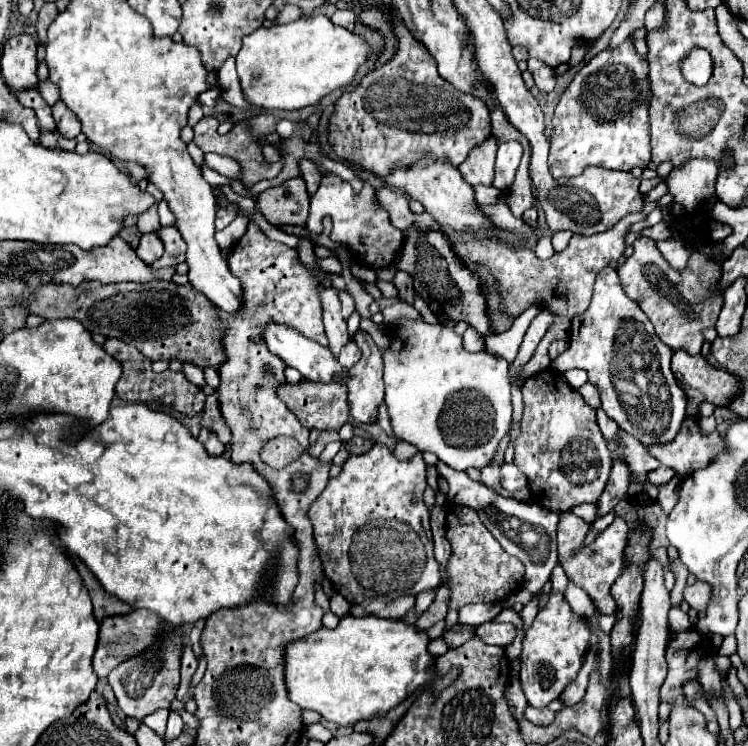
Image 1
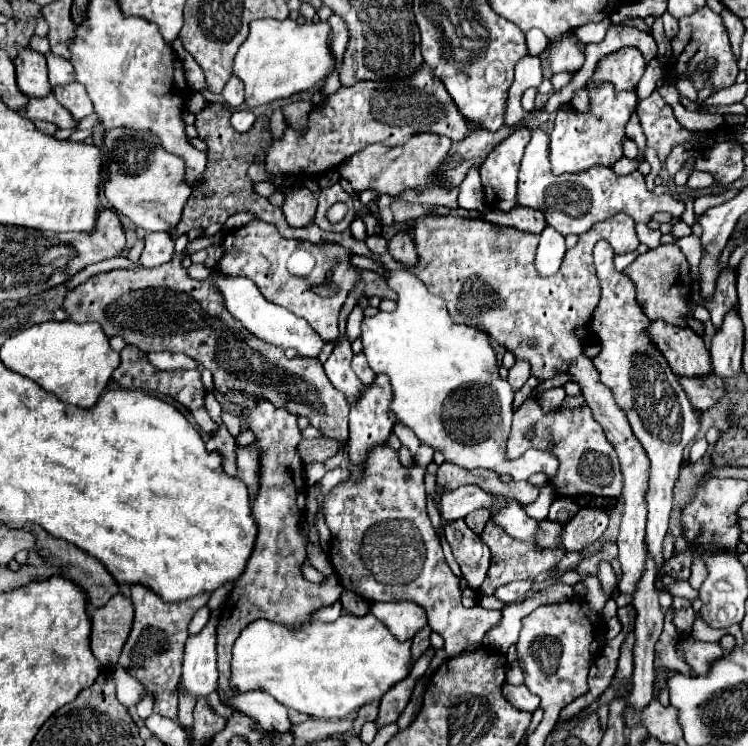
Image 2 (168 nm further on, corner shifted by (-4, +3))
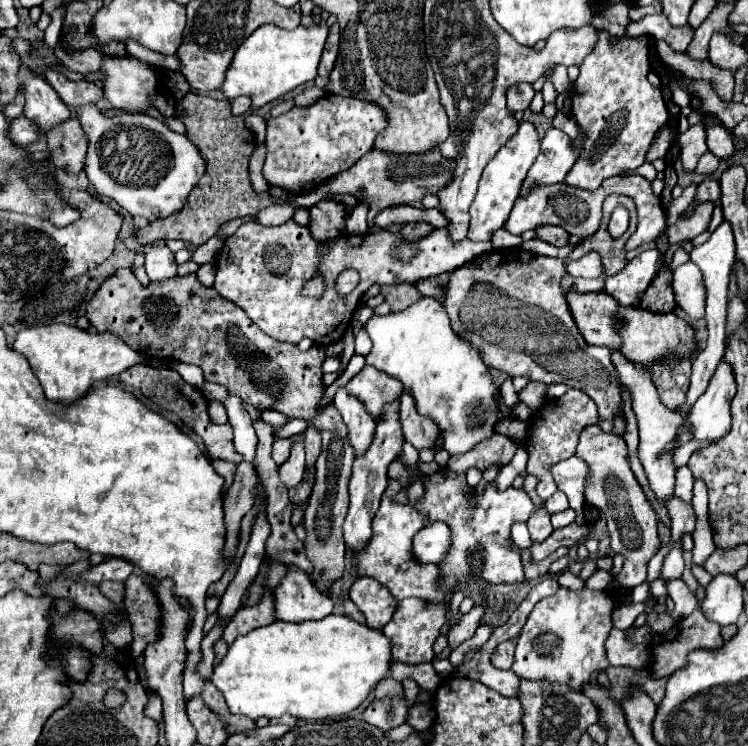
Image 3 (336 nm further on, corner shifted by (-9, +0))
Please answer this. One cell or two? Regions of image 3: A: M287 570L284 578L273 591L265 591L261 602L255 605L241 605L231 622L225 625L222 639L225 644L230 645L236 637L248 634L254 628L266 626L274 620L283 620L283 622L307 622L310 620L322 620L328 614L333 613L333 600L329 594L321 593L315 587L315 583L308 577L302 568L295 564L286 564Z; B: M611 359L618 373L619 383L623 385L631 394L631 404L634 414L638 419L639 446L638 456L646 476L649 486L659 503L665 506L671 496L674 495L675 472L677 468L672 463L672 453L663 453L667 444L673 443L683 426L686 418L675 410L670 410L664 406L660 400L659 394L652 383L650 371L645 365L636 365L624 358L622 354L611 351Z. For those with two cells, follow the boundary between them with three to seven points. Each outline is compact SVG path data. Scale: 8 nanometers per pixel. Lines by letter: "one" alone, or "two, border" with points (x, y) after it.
A: two, border (272, 591), (272, 611), (277, 618)
B: one

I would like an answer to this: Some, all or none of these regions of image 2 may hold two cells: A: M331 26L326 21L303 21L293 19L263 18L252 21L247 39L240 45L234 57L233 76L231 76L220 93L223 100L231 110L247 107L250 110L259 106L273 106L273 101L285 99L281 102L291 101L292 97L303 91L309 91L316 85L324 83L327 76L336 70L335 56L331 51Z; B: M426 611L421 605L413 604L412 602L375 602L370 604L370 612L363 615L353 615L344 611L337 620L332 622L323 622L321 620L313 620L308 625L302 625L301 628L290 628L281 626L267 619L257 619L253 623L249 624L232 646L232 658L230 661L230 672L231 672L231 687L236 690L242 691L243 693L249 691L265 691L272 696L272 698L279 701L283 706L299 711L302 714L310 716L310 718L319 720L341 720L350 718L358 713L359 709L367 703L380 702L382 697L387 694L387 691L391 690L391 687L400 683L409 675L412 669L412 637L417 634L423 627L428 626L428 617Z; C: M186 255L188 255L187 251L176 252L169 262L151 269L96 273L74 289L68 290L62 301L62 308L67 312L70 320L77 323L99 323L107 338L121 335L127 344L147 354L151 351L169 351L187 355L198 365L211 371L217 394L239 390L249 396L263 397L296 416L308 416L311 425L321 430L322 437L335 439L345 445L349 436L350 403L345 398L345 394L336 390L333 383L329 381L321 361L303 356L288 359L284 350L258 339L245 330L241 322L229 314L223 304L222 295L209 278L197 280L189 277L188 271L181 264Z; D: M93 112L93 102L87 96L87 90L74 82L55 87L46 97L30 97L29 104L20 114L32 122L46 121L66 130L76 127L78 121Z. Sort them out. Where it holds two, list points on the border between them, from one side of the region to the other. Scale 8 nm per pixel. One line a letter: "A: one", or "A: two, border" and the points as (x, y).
A: two, border (233, 75), (242, 82), (243, 103), (245, 106)
B: two, border (369, 612), (398, 640), (411, 639)
C: one
D: two, border (52, 92), (56, 100), (77, 121)

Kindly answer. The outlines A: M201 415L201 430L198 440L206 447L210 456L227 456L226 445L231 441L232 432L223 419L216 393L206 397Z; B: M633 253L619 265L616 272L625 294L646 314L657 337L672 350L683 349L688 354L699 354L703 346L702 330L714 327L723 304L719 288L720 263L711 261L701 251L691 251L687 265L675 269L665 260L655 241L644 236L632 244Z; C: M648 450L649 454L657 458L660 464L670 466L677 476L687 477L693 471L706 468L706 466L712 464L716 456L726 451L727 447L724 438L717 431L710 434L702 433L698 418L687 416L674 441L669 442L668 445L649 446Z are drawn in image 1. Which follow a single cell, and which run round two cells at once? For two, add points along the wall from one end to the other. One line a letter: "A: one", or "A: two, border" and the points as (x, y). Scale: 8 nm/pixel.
A: two, border (201, 427), (208, 427), (226, 444)
B: one
C: one

